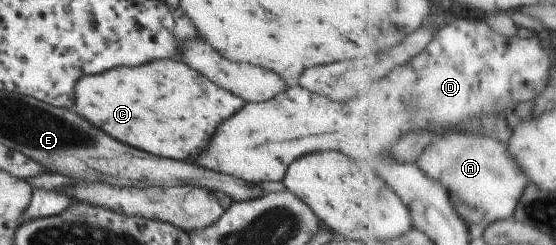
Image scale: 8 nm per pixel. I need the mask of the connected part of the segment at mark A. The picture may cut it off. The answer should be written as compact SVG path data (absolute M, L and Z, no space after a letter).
M448 133L447 135L441 135L439 138L434 138L428 145L428 148L426 148L426 152L416 160L416 163L430 178L439 182L449 192L451 203L453 204L455 211L464 219L464 222L468 226L476 224L484 225L485 223L493 223L502 219L512 219L512 214L518 212L518 209L516 209L515 206L518 206L520 197L523 197L524 188L528 186L528 183L531 183L531 180L527 177L527 172L524 172L523 167L520 168L518 159L510 160L508 154L507 146L498 140L494 140L494 138L488 138L488 136L464 136L464 134Z

